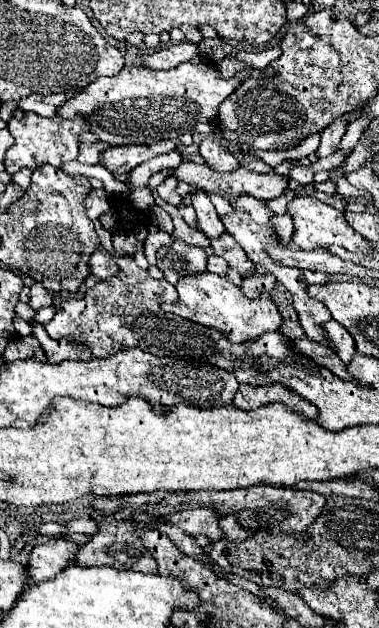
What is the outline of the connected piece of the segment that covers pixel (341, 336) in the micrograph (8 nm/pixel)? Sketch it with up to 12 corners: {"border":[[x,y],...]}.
{"border":[[323,323],[325,339],[343,363],[355,355],[355,341],[343,325]]}

